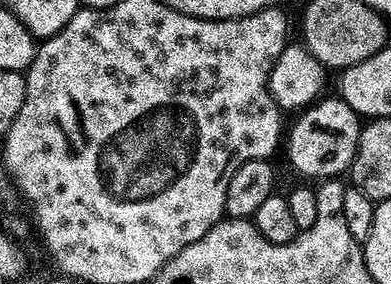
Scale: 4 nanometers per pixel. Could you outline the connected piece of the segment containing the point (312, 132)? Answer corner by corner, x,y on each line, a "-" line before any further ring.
333,96
321,97
315,104
307,107
299,115
300,119
292,126
292,131
286,134
286,150
288,146
288,158
292,166
300,174
315,180
332,180
340,173
351,167
358,140
360,139
361,115
350,108
343,98

